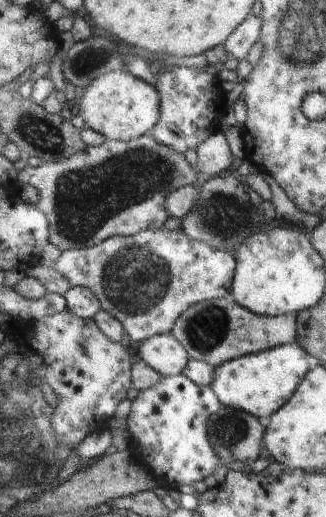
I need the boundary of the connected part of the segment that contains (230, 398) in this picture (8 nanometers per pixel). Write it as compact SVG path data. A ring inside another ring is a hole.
M300 344L282 345L270 351L246 355L220 365L213 388L219 393L223 406L234 407L271 419L295 398L310 370L310 355Z

